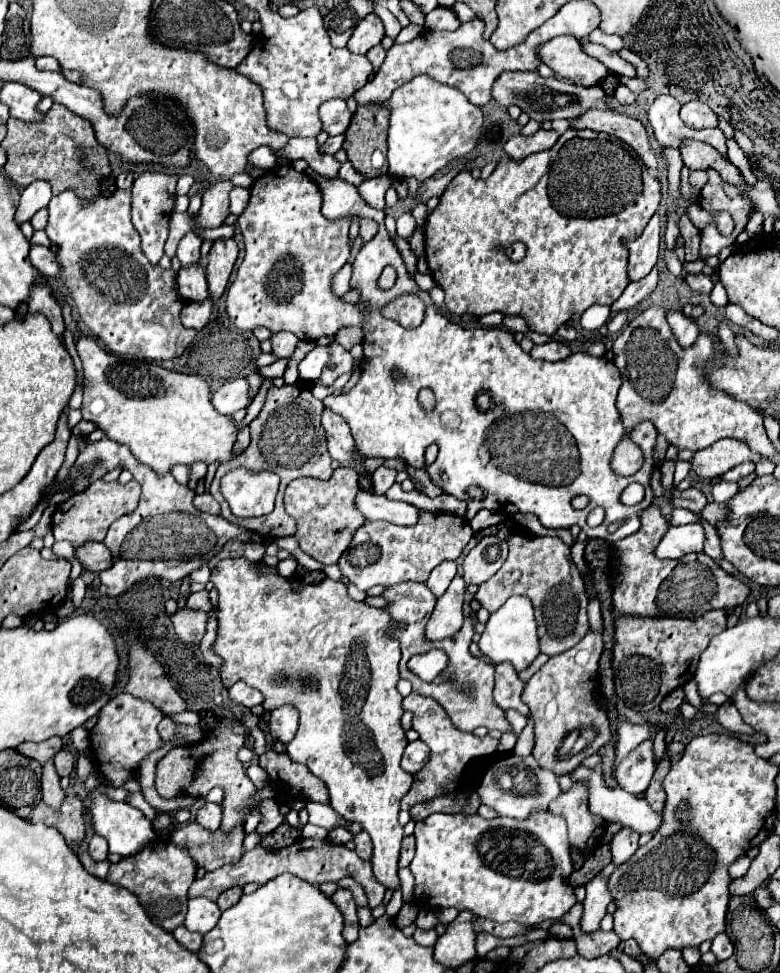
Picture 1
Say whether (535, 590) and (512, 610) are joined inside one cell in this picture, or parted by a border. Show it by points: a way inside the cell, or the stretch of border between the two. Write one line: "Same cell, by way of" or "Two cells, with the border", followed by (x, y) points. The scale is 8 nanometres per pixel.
Two cells, with the border (490, 613), (496, 612), (512, 596), (527, 596), (534, 607), (541, 653)

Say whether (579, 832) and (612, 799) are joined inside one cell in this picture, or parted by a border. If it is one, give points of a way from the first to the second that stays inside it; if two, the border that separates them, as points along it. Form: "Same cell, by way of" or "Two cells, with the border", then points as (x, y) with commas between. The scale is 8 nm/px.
Two cells, with the border (574, 782), (587, 783), (589, 786), (590, 812), (601, 816), (603, 821), (607, 823)

